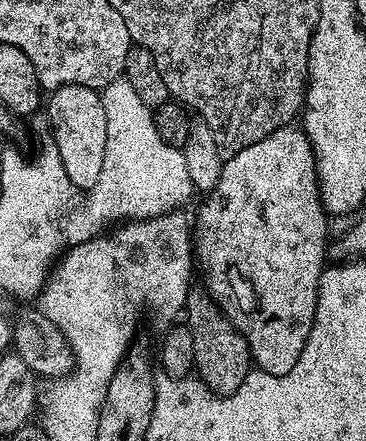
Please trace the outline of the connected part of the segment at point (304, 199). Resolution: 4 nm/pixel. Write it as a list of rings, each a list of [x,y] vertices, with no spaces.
[[[295,125],[283,126],[270,132],[270,136],[258,140],[258,144],[250,144],[250,148],[242,148],[242,152],[238,152],[233,158],[224,159],[222,176],[205,198],[208,199],[201,204],[196,218],[194,214],[194,254],[198,259],[199,269],[201,266],[208,273],[206,289],[213,300],[220,305],[221,312],[227,316],[230,324],[234,324],[234,328],[238,328],[240,335],[248,342],[247,351],[251,361],[268,374],[288,374],[294,368],[294,364],[298,364],[298,356],[302,356],[302,348],[310,336],[310,328],[316,311],[316,297],[320,291],[320,277],[326,269],[324,249],[328,246],[330,218],[320,199],[320,185],[316,179],[316,161],[310,140],[304,134],[303,129]]]

